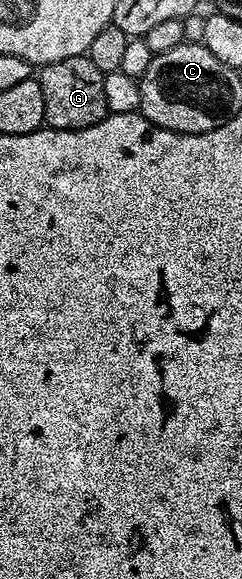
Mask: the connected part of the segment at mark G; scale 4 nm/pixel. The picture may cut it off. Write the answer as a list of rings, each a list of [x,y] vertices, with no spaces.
[[[87,54],[74,58],[62,58],[39,69],[38,79],[42,86],[44,103],[44,124],[58,130],[82,130],[94,126],[109,115],[106,93],[102,90],[104,73],[90,62]]]

